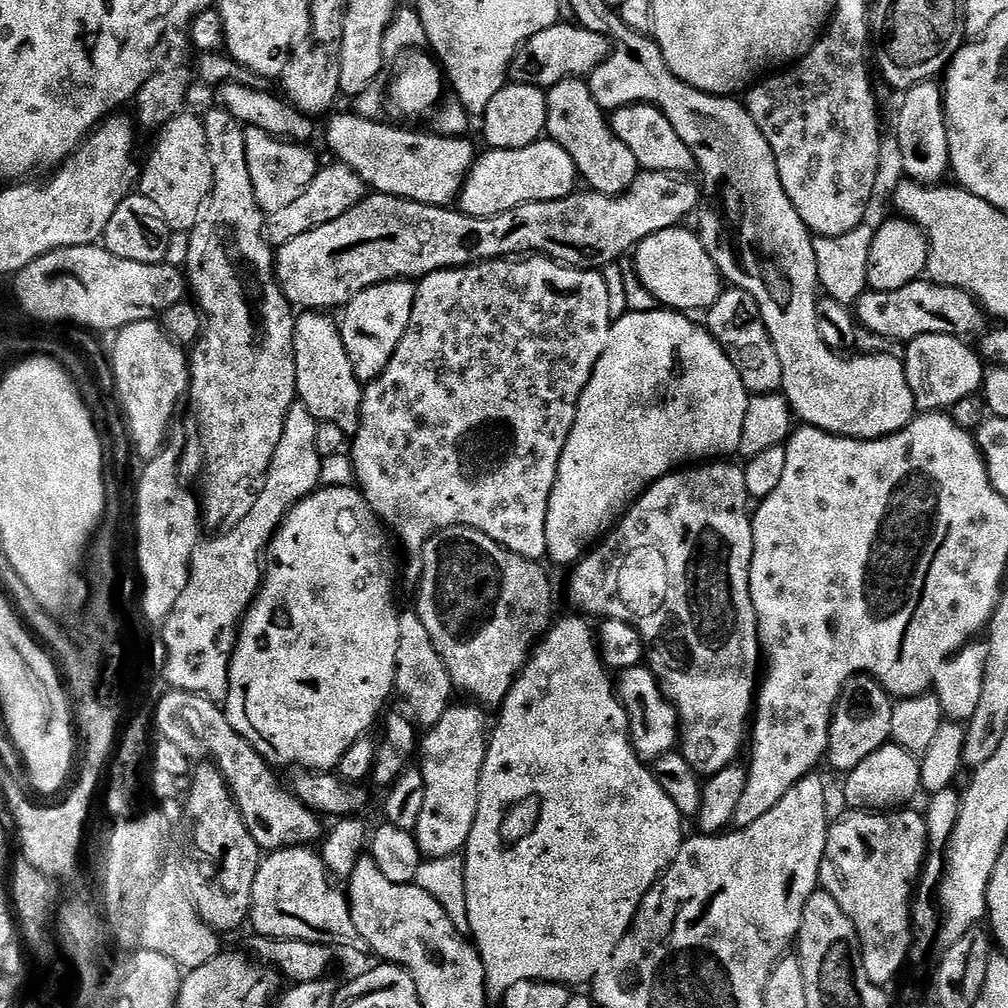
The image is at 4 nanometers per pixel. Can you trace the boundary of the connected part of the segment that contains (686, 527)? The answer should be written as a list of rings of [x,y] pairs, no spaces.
[[[684,470],[670,472],[660,480],[655,480],[638,497],[636,503],[620,517],[616,527],[607,533],[602,542],[597,543],[575,565],[574,571],[576,573],[572,576],[572,585],[568,588],[568,596],[572,599],[573,606],[576,607],[573,609],[579,610],[589,617],[600,616],[599,618],[604,620],[621,620],[636,628],[642,643],[644,643],[643,659],[646,661],[646,667],[655,674],[665,698],[672,703],[676,711],[679,751],[686,758],[686,762],[690,762],[690,766],[696,773],[707,778],[737,763],[738,757],[736,755],[740,752],[740,742],[743,738],[745,741],[746,725],[749,723],[750,713],[754,708],[754,697],[758,692],[758,665],[761,663],[762,653],[760,635],[756,629],[756,611],[754,610],[754,602],[750,598],[750,566],[754,554],[754,538],[752,537],[750,508],[748,512],[750,497],[746,490],[746,482],[742,478],[736,478],[736,480],[695,480],[694,477],[687,476],[686,473],[687,471]]]

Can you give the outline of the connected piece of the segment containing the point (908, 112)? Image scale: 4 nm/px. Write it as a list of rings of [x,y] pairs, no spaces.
[[[935,79],[923,80],[903,93],[900,109],[896,112],[896,148],[900,151],[900,164],[909,181],[914,184],[936,186],[950,172],[950,146],[946,134],[946,114],[944,113],[944,89]]]

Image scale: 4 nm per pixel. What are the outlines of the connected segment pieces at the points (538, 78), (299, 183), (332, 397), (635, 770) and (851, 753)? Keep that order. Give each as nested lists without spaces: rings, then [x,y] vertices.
[[[557,22],[542,30],[542,34],[534,34],[534,38],[520,47],[508,67],[508,79],[511,83],[547,90],[563,80],[588,78],[607,59],[610,53],[607,36],[584,29],[575,22],[564,23]]]
[[[257,128],[244,129],[244,142],[250,182],[254,186],[256,200],[265,213],[290,206],[290,202],[294,202],[294,198],[298,198],[298,194],[302,194],[306,186],[310,186],[317,174],[316,156],[303,143],[278,140]]]
[[[304,310],[295,317],[296,329],[294,330],[294,358],[296,359],[296,394],[299,403],[306,406],[306,410],[311,414],[317,422],[323,422],[325,424],[333,424],[338,426],[345,434],[355,433],[356,428],[360,425],[360,403],[364,397],[364,388],[362,387],[362,381],[354,374],[354,366],[350,366],[350,358],[346,354],[346,346],[342,342],[340,337],[340,326],[335,319],[331,320],[331,315],[325,314],[320,310]]]
[[[572,614],[576,616],[564,616],[560,621],[557,619],[545,631],[542,639],[539,641],[538,647],[528,657],[527,664],[520,670],[520,675],[512,682],[512,688],[504,696],[504,703],[499,705],[498,712],[500,717],[496,720],[496,729],[491,729],[488,736],[488,749],[486,750],[486,758],[484,765],[480,771],[480,793],[478,794],[478,810],[474,818],[474,826],[470,830],[470,838],[468,843],[462,849],[462,859],[464,862],[464,874],[466,876],[466,914],[470,918],[470,939],[476,946],[476,952],[482,958],[482,966],[484,967],[484,982],[486,985],[486,996],[489,1001],[503,1001],[506,990],[510,990],[510,986],[514,986],[514,982],[526,982],[527,980],[550,980],[557,984],[567,984],[575,986],[575,984],[587,985],[598,974],[598,970],[603,966],[604,961],[612,954],[617,942],[623,938],[628,932],[628,928],[632,925],[632,920],[636,917],[638,906],[642,902],[642,898],[646,898],[646,894],[656,885],[660,875],[674,862],[674,858],[678,854],[681,844],[686,839],[686,831],[680,823],[682,817],[678,806],[674,806],[674,802],[670,802],[666,790],[662,790],[662,786],[658,786],[656,779],[652,777],[651,771],[646,767],[645,761],[639,760],[636,756],[636,750],[632,747],[632,737],[628,731],[628,715],[624,709],[624,704],[620,701],[620,697],[616,694],[613,677],[610,675],[609,669],[605,667],[604,661],[601,660],[601,649],[598,647],[597,633],[594,628],[587,624],[589,621],[583,615]]]
[[[861,674],[850,678],[846,682],[844,691],[840,693],[840,700],[832,712],[826,764],[837,768],[840,774],[847,774],[864,759],[870,758],[874,750],[889,743],[892,738],[890,718],[893,703],[893,697],[889,696],[888,691],[871,676]]]

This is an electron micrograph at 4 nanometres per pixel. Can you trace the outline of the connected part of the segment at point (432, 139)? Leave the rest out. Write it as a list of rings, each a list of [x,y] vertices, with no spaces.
[[[352,110],[331,116],[327,117],[328,129],[324,132],[329,150],[339,163],[354,170],[373,193],[381,192],[439,208],[457,203],[464,180],[478,155],[478,149],[468,138],[394,128],[390,124],[380,124],[379,119],[359,116]]]

